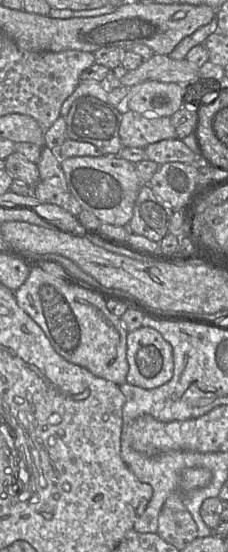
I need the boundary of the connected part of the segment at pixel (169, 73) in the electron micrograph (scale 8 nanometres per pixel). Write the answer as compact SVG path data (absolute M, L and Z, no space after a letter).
M155 54L120 79L120 86L131 88L147 81L186 84L199 77L199 68L186 59L174 60L168 55Z

